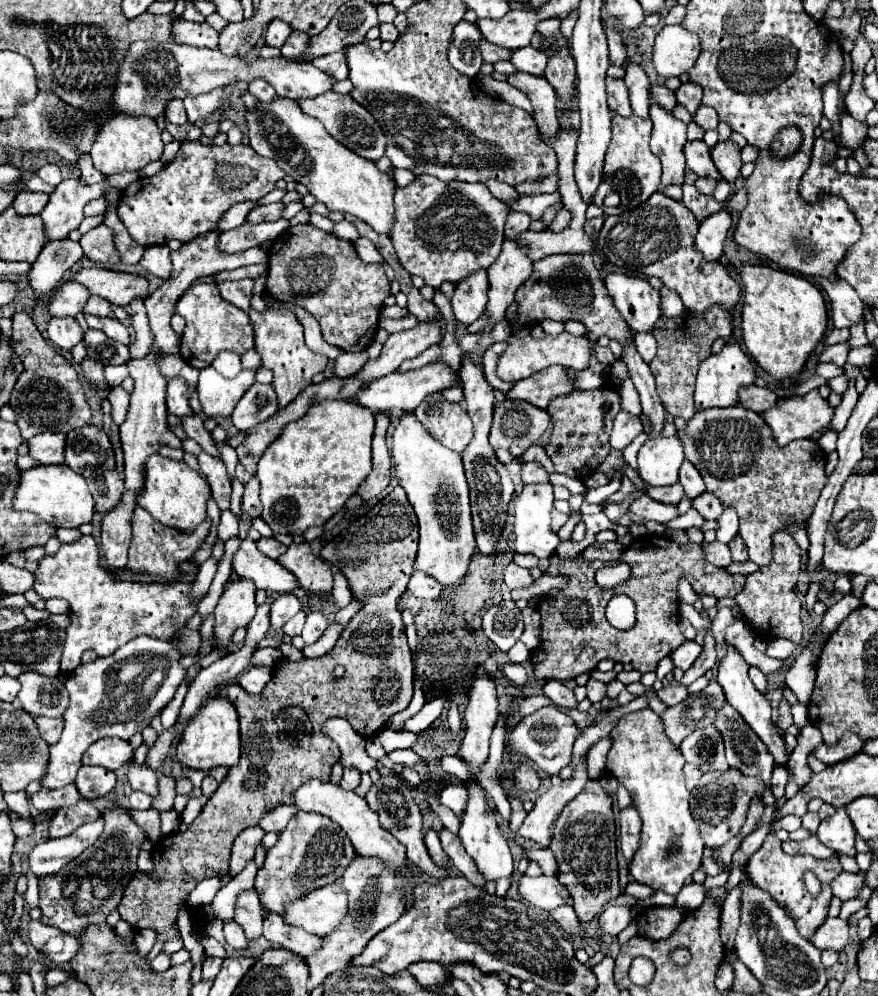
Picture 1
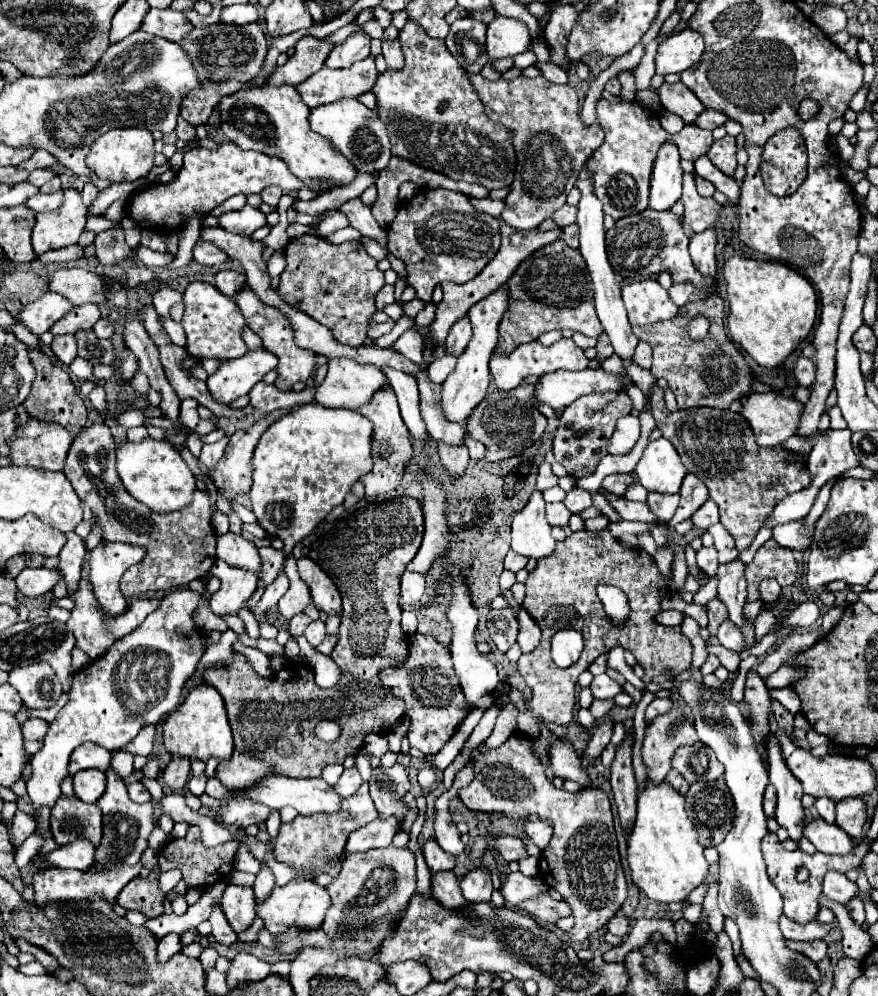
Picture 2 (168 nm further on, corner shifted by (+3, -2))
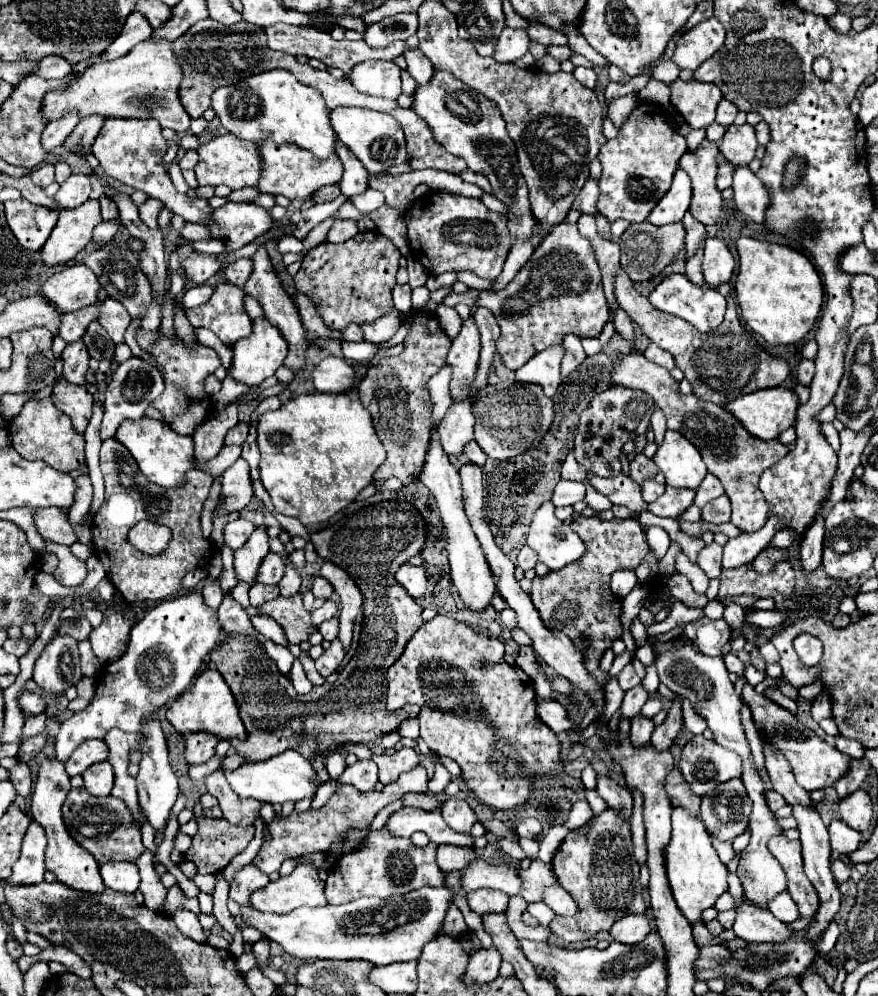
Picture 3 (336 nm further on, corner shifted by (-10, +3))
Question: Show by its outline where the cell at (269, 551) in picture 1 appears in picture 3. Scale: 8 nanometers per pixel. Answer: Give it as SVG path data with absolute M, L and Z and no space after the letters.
M269 552L269 556L259 566L259 576L255 576L255 582L261 582L261 584L279 584L279 580L283 578L283 570L285 570L283 558L273 554L273 552Z

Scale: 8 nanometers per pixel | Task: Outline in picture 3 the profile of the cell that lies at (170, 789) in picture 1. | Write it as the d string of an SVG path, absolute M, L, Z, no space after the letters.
M199 732L199 736L187 736L185 742L187 742L187 748L185 748L187 762L201 764L215 754L215 746L219 740L215 740L215 736L207 736L207 732Z

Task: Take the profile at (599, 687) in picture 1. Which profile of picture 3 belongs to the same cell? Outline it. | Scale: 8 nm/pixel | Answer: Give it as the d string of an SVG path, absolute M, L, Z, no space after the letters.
M627 664L627 666L619 672L617 678L619 678L619 684L621 684L623 690L629 690L629 688L633 688L633 686L637 686L637 684L641 682L641 678L637 676L637 672L633 670L631 664Z

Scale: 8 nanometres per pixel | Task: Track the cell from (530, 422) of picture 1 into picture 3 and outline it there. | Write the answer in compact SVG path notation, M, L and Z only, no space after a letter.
M495 362L495 368L497 372L489 376L487 386L473 398L471 412L475 416L475 442L489 458L509 460L539 444L555 418L555 410L553 400L543 394L541 386L517 382L513 372L501 362Z

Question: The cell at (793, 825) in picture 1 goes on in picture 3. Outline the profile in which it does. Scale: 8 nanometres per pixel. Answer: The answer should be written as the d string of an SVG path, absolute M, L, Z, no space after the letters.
M833 820L829 824L829 838L831 838L831 850L837 854L855 852L861 844L861 832L849 828L843 820Z

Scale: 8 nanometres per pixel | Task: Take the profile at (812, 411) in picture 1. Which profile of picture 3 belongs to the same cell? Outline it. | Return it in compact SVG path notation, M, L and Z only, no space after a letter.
M779 386L779 388L767 388L767 390L739 396L733 402L725 404L723 408L727 412L731 412L735 416L735 420L739 420L739 424L743 424L743 428L747 428L747 432L751 432L751 436L761 438L761 440L773 440L783 430L793 426L795 414L797 414L797 396L793 390L785 390Z

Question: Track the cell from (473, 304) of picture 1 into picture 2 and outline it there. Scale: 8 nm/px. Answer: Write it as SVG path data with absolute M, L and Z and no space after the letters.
M462 317L462 321L456 321L456 323L452 325L450 333L448 333L448 339L446 339L446 343L444 343L444 345L446 345L446 353L458 357L458 355L466 349L470 337L472 337L470 319L468 319L468 317Z

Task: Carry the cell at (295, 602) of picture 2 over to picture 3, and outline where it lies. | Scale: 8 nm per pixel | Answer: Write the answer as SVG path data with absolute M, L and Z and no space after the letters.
M317 576L317 578L313 580L313 586L311 586L311 590L313 590L315 598L323 598L323 600L331 598L331 594L333 594L331 582L329 582L329 580L325 580L325 578L321 578L321 576Z

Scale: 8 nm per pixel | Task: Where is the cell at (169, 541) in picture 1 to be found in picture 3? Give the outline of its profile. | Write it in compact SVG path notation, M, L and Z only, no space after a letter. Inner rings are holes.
M115 438L105 440L101 446L101 472L105 476L105 504L93 516L91 532L93 550L99 556L107 578L131 604L175 596L181 588L181 578L191 570L205 568L213 554L213 544L203 538L199 522L213 478L191 468L191 472L187 472L187 480L183 480L179 488L159 488L139 472L131 452ZM139 520L153 520L171 528L171 542L163 554L147 556L127 544L127 532Z

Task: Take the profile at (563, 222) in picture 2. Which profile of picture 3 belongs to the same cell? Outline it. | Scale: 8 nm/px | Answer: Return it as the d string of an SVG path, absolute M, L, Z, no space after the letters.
M589 178L587 184L581 188L579 196L573 202L573 208L585 212L585 214L595 214L597 212L597 198L599 198L599 188L597 188L597 180Z

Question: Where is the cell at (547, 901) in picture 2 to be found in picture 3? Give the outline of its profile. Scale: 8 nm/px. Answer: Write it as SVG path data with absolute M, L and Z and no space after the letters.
M533 860L527 870L523 870L519 866L517 872L519 872L519 878L523 880L523 888L521 888L519 894L527 902L539 902L543 888L549 886L549 884L555 884L553 868L549 864L543 864L541 860Z

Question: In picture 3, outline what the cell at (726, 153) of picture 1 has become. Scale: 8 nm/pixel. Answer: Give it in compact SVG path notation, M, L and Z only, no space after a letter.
M731 124L725 136L719 140L719 152L725 156L727 162L737 166L747 166L755 158L757 138L755 128L749 124L735 126Z

